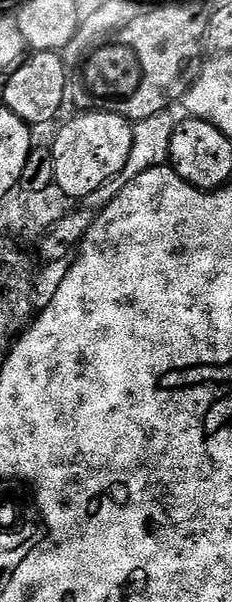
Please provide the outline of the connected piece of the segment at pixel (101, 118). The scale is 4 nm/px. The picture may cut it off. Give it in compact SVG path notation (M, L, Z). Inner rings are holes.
M88 109L88 114L79 114L59 130L55 142L50 143L53 160L57 164L55 184L65 190L71 200L81 200L101 188L105 180L117 176L129 160L133 148L134 125L128 119L109 110Z

